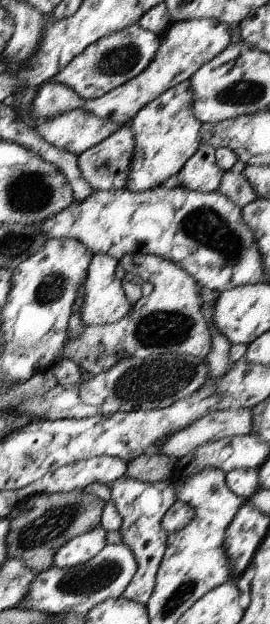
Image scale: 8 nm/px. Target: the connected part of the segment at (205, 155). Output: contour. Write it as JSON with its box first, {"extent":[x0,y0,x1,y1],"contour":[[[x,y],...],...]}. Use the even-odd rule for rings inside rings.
{"extent":[173,144,224,193],"contour":[[[201,144],[173,179],[188,190],[209,193],[218,189],[224,173],[217,165],[216,151],[210,145]]]}

